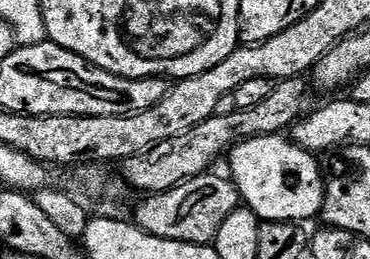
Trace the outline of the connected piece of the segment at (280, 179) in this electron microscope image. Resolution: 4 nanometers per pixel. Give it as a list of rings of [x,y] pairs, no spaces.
[[[283,134],[257,135],[235,144],[228,153],[230,159],[230,179],[238,190],[239,198],[256,213],[261,222],[303,222],[302,219],[314,218],[321,212],[323,203],[323,185],[321,164],[311,152],[298,147]]]

